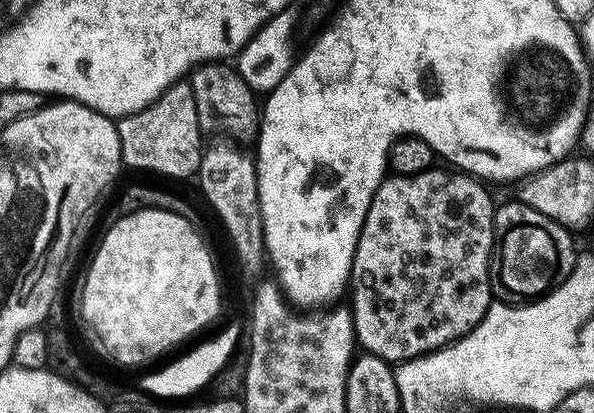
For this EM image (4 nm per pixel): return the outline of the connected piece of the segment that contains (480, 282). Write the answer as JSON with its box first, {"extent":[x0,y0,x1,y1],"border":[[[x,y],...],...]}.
{"extent":[351,165,495,365],"border":[[[434,165],[428,171],[420,171],[414,175],[390,174],[381,180],[377,191],[373,194],[373,200],[369,206],[367,217],[363,221],[361,236],[355,249],[353,258],[353,274],[351,276],[351,291],[353,287],[353,333],[358,344],[361,343],[370,355],[378,355],[379,358],[397,365],[402,361],[415,359],[434,351],[440,351],[442,347],[456,343],[457,340],[468,335],[477,323],[487,313],[490,303],[494,302],[493,287],[489,284],[489,261],[493,257],[493,212],[495,202],[489,196],[489,191],[482,180],[466,175],[463,171],[446,169],[444,166]]]}

